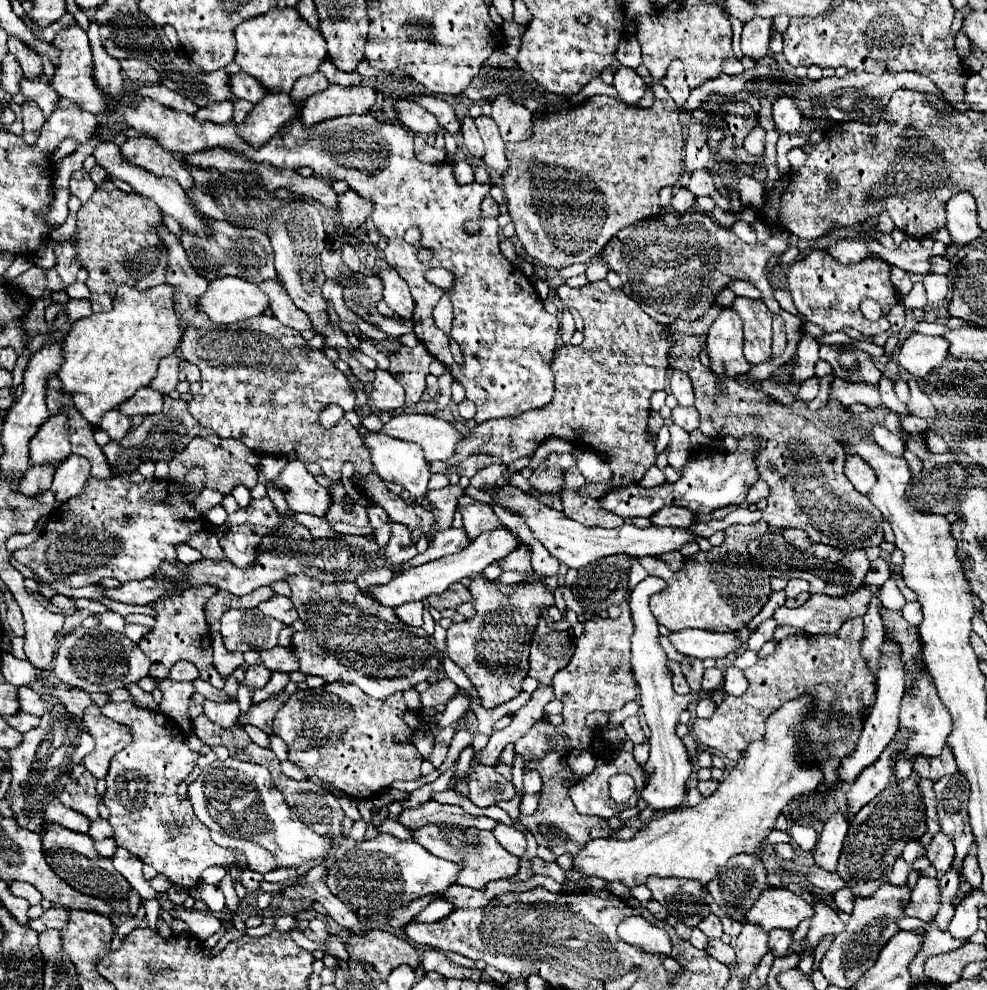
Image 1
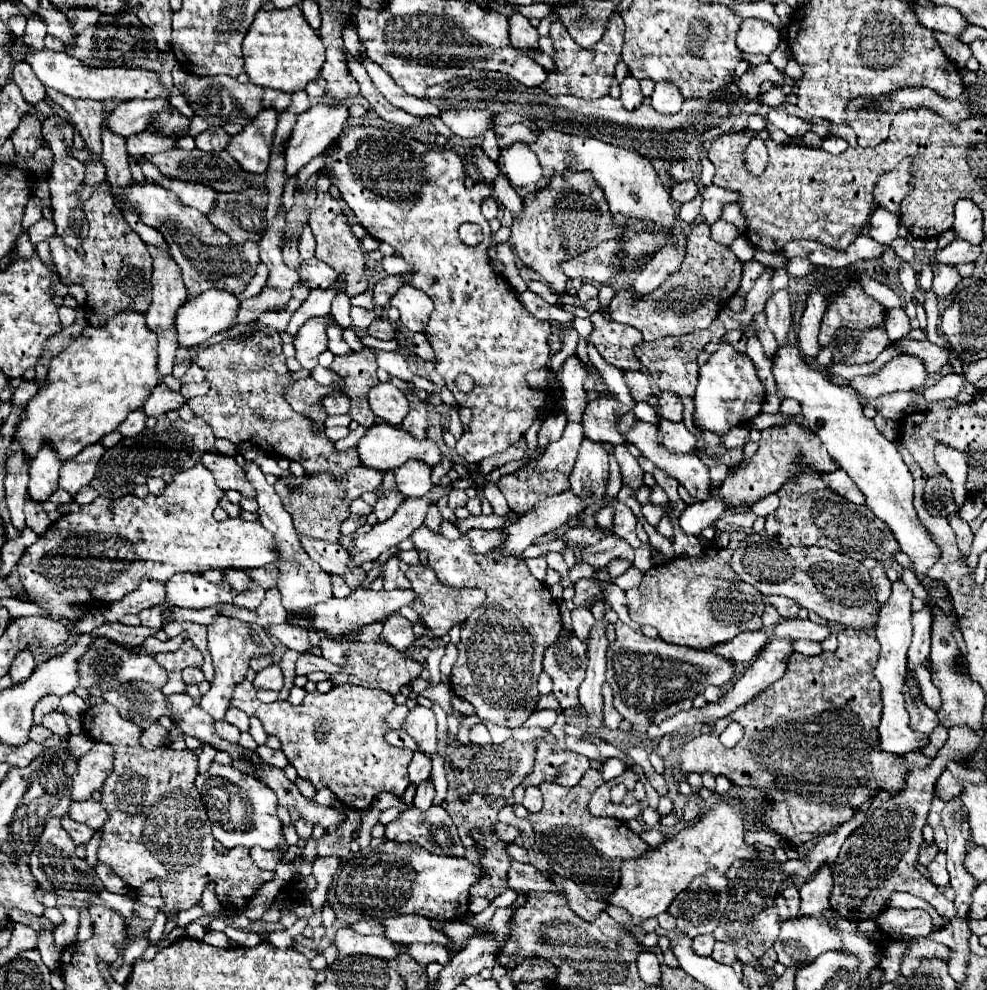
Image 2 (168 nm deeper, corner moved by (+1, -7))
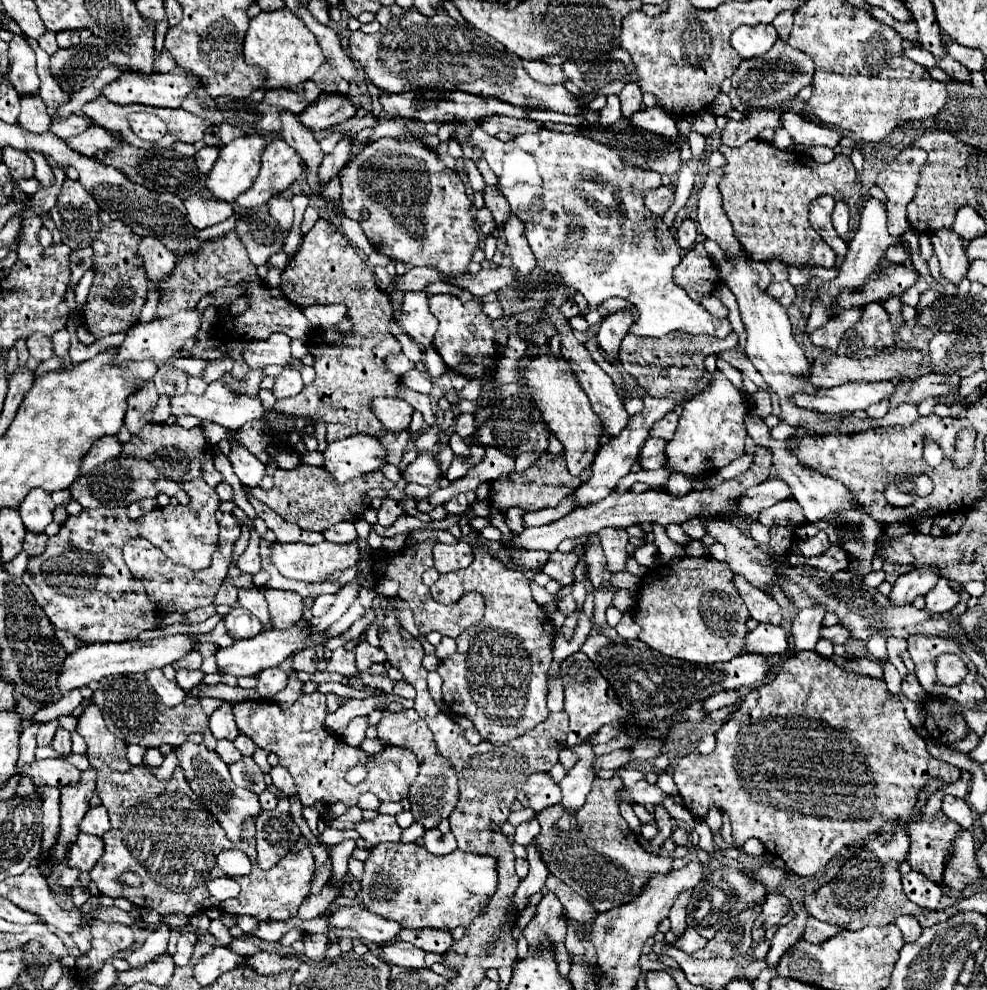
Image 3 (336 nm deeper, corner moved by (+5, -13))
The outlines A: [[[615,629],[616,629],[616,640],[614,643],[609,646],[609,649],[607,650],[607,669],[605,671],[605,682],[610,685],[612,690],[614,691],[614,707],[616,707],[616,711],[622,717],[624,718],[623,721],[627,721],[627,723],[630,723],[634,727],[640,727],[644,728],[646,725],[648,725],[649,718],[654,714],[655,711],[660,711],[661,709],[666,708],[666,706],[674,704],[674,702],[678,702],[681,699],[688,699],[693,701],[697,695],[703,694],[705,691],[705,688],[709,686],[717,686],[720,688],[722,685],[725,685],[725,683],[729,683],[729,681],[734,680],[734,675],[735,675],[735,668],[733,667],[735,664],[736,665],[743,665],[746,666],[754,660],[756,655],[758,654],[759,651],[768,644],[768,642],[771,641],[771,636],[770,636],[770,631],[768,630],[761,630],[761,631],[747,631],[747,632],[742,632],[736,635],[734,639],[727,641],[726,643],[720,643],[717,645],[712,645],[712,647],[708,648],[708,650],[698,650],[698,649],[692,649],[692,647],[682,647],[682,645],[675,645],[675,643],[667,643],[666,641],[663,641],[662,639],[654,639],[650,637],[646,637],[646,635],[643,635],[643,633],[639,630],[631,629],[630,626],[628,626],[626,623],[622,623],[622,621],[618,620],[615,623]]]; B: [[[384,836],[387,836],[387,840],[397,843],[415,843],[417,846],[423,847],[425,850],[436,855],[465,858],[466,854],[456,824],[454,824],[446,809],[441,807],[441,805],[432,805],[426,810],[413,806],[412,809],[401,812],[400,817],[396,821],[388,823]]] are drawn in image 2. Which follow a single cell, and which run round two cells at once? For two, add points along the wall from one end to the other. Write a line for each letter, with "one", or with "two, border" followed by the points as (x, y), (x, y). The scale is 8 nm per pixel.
A: two, border (706, 650), (718, 654), (734, 664)
B: one

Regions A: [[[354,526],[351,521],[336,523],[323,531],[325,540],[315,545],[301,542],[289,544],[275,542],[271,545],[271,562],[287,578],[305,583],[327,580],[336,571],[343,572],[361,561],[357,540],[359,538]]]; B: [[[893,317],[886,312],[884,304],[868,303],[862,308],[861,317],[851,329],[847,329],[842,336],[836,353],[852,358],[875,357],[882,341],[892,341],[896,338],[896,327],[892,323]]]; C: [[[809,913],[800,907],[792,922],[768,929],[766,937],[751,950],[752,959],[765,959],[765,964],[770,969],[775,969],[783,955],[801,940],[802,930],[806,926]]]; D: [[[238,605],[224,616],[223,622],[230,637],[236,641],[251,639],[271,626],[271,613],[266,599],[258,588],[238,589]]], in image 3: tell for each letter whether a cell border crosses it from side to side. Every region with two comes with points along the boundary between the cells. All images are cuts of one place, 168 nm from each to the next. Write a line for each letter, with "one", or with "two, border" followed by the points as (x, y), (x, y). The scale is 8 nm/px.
A: two, border (325, 540), (341, 543), (357, 540)
B: one
C: two, border (779, 926), (771, 937), (765, 958)
D: two, border (236, 606), (248, 610), (265, 627)

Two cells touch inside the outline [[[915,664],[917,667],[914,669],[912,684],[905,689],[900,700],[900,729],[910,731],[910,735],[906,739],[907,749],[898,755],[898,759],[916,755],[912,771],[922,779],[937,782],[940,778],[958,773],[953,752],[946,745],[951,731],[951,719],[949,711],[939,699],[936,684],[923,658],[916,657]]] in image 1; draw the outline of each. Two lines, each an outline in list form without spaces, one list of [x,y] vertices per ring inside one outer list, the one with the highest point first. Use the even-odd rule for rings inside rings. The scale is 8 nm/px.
[[[922,657],[915,659],[916,669],[910,687],[905,689],[900,700],[900,729],[910,731],[906,739],[907,749],[898,755],[898,759],[912,755],[925,757],[940,756],[951,731],[950,714],[939,699],[938,690],[933,678],[929,675]]]
[[[945,745],[940,756],[925,757],[924,755],[918,755],[912,771],[916,772],[922,779],[937,782],[940,778],[958,773],[958,768],[953,752],[948,748],[948,745]]]

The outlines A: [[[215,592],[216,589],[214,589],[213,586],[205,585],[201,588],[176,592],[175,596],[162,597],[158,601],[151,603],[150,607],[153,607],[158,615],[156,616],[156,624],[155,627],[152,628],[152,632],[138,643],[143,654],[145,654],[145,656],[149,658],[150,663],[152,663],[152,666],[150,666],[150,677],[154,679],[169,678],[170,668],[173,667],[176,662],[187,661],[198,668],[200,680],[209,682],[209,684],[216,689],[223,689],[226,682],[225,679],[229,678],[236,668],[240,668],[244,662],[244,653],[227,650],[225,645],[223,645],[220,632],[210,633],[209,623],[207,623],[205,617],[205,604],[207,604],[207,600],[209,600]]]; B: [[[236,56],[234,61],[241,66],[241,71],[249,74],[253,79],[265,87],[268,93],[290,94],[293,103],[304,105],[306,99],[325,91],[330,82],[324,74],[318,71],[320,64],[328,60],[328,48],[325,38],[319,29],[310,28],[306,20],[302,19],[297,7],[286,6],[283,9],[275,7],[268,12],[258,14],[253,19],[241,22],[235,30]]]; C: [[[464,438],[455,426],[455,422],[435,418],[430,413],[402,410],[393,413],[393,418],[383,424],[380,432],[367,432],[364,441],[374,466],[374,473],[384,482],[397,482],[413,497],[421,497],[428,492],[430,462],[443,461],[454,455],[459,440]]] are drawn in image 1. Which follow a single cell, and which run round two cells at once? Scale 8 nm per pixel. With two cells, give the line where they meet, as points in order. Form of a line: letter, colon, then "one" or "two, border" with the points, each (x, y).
A: two, border (211, 633), (212, 664), (224, 679)
B: two, border (318, 71), (302, 75), (292, 85), (290, 93)
C: two, border (379, 432), (417, 443), (421, 447), (424, 458), (428, 463)

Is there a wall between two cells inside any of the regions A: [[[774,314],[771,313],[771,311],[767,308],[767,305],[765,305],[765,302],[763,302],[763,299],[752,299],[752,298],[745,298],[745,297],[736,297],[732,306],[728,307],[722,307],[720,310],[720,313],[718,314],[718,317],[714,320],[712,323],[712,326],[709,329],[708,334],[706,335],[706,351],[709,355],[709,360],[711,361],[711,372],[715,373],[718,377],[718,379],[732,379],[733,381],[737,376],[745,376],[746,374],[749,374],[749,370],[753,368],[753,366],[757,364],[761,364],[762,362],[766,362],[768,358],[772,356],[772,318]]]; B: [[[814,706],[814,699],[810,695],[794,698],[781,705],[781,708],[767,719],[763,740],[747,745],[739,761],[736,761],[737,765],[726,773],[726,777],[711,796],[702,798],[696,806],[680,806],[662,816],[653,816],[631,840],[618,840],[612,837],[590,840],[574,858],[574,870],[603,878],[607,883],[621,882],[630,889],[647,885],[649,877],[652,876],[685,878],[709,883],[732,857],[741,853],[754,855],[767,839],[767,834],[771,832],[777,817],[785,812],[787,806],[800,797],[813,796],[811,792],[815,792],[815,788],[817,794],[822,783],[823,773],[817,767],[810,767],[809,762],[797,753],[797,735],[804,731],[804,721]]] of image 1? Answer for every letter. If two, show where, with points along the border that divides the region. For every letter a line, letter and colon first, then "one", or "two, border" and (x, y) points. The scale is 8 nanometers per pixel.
A: two, border (732, 306), (742, 323), (742, 354), (753, 365)
B: one

